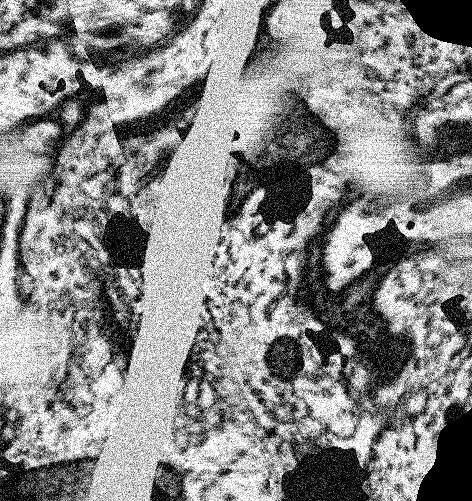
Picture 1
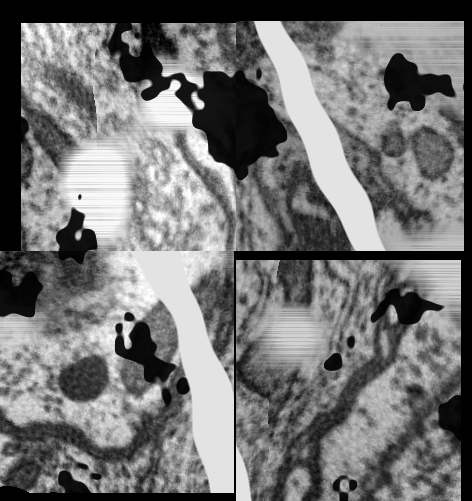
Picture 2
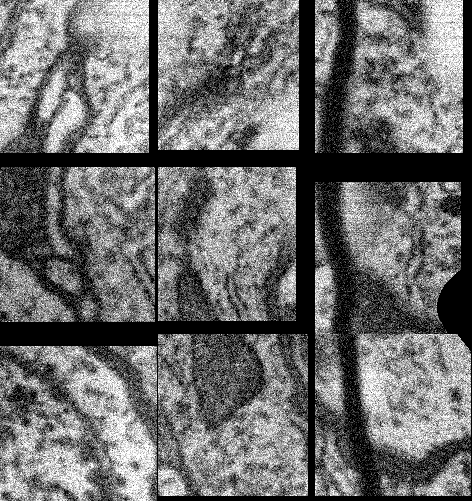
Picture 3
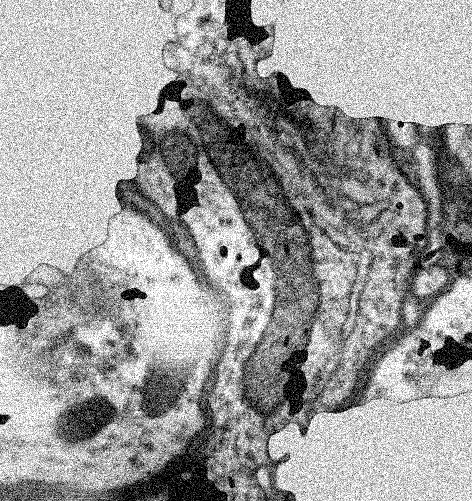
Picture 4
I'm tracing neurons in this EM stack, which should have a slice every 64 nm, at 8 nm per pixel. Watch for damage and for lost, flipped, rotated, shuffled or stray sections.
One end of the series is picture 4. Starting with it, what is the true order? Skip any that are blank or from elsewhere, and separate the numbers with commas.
4, 2, 3, 1

